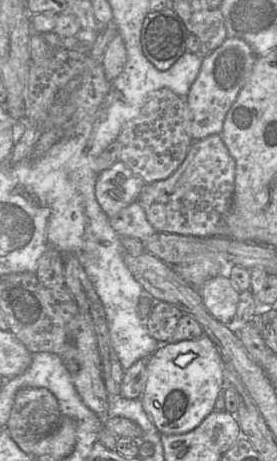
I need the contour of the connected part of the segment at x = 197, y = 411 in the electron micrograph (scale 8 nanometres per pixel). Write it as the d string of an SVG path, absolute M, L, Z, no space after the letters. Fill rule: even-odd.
M204 334L197 340L183 340L179 342L159 342L160 347L149 357L147 364L146 387L141 397L144 410L161 434L184 434L197 428L202 421L215 410L215 402L218 394L224 389L224 364L225 361L213 341Z

